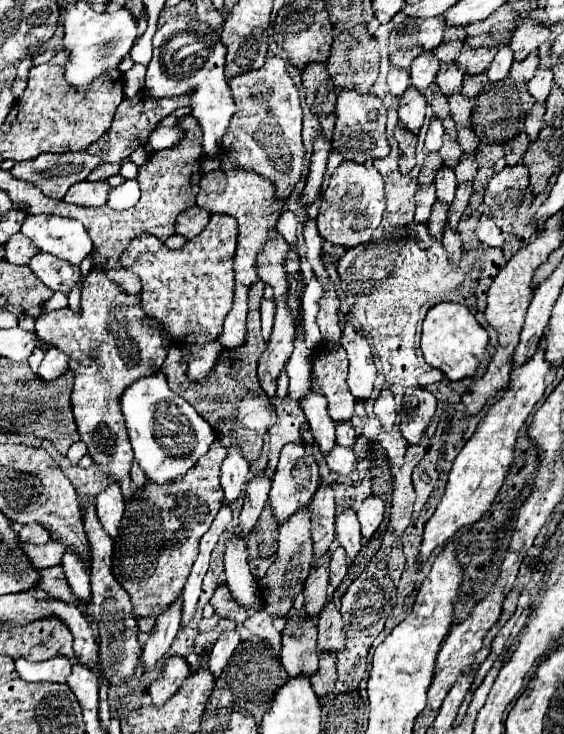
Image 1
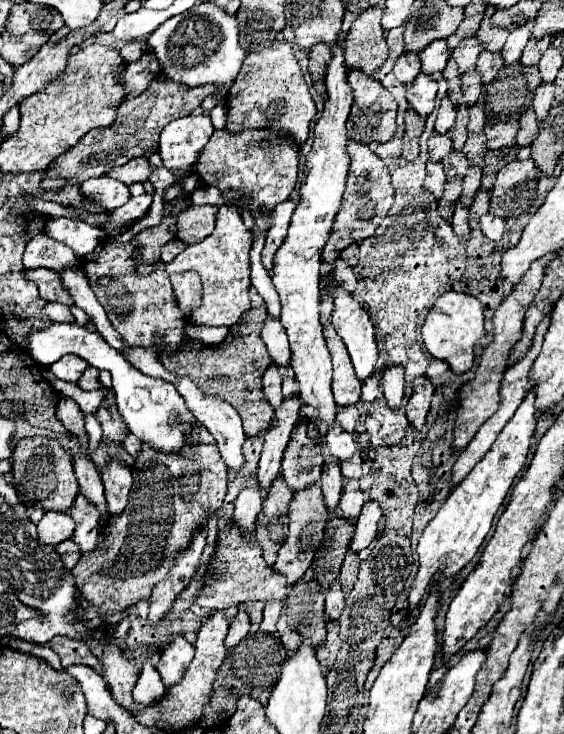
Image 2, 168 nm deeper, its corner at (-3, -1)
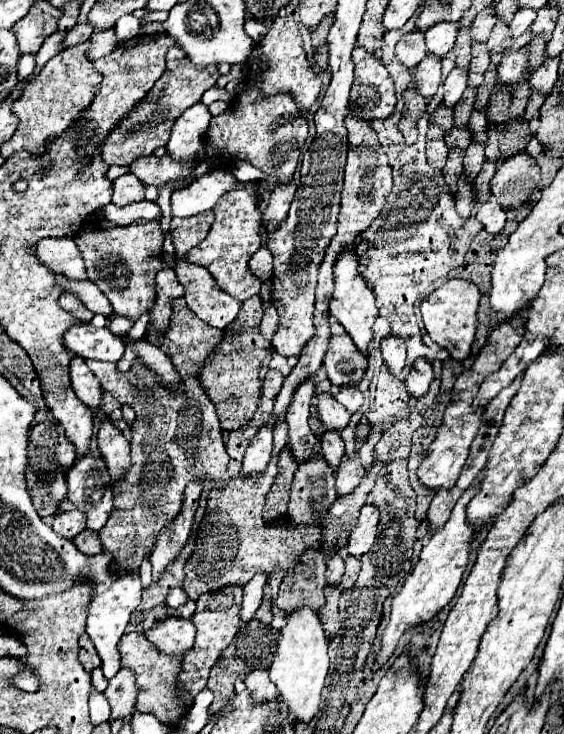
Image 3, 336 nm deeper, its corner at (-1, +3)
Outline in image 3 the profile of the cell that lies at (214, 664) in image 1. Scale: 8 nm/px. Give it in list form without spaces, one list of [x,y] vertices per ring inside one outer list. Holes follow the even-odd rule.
[[[255,575],[245,587],[243,587],[243,603],[241,603],[241,611],[239,611],[239,619],[241,623],[249,623],[249,619],[253,619],[261,599],[263,599],[263,587],[267,583],[267,575]]]

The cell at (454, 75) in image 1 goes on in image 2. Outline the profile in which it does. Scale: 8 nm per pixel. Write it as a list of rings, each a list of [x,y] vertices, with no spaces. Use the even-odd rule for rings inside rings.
[[[473,35],[473,37],[467,37],[463,39],[455,51],[453,51],[453,59],[459,67],[459,73],[467,73],[471,69],[475,69],[475,63],[477,63],[477,57],[481,53],[481,45],[479,45],[479,39]]]

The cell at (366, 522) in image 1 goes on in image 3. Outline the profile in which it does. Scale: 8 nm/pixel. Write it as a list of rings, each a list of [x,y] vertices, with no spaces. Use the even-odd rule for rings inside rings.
[[[363,505],[359,521],[349,535],[349,545],[347,545],[349,555],[359,557],[359,555],[363,555],[371,549],[371,545],[375,541],[375,535],[377,535],[377,521],[379,521],[377,507]]]

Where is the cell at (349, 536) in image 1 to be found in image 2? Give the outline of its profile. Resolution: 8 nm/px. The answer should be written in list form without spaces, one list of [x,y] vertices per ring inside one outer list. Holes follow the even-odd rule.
[[[349,479],[343,487],[343,495],[341,495],[341,501],[339,501],[339,507],[343,511],[343,517],[355,521],[361,513],[361,507],[363,507],[365,499],[363,499],[363,491],[359,487],[359,481],[355,479]]]

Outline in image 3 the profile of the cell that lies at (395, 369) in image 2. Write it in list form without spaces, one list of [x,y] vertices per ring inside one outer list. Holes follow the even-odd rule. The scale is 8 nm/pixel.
[[[389,335],[381,341],[379,349],[381,349],[383,363],[389,367],[389,373],[397,377],[405,367],[405,345],[403,345],[403,341],[395,335]]]

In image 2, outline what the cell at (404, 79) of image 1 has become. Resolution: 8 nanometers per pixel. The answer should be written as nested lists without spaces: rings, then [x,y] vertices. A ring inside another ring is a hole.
[[[403,53],[403,55],[395,61],[393,73],[395,73],[395,77],[397,77],[401,83],[409,85],[409,83],[421,73],[419,55],[415,55],[415,53]]]

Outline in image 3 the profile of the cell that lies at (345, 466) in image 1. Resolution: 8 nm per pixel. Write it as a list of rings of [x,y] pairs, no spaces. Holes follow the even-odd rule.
[[[321,393],[317,395],[317,411],[319,411],[319,419],[321,423],[331,429],[341,433],[347,423],[349,423],[349,413],[345,411],[345,407],[341,407],[329,393]]]

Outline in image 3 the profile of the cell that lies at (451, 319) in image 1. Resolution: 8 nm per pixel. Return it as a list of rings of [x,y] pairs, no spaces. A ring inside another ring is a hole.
[[[453,279],[447,281],[443,287],[435,289],[423,303],[421,303],[421,315],[425,329],[429,337],[443,349],[451,353],[455,361],[463,361],[471,353],[471,343],[475,339],[477,331],[477,307],[479,307],[479,289],[471,281]]]

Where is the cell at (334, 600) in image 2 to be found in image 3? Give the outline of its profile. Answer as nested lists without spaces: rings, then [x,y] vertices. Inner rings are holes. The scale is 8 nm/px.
[[[333,555],[333,557],[327,559],[327,585],[339,587],[341,577],[343,577],[343,557]]]

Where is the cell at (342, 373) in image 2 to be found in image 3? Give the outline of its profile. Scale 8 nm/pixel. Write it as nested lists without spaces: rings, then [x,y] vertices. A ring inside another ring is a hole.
[[[329,317],[329,325],[331,339],[323,359],[327,377],[335,387],[357,387],[365,375],[367,359],[357,351],[357,347],[353,347],[353,341],[345,333],[345,329],[337,323],[337,319]]]

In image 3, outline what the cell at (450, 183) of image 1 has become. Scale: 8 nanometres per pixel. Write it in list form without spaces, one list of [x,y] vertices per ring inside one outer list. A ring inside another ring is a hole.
[[[453,127],[445,133],[445,143],[449,149],[461,149],[465,151],[471,145],[471,135],[467,127]]]

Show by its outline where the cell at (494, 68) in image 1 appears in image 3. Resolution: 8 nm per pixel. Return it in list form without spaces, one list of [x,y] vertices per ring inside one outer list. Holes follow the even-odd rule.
[[[519,9],[517,13],[515,13],[515,19],[513,19],[513,23],[509,25],[509,29],[511,29],[511,35],[513,37],[521,37],[529,27],[531,27],[531,23],[535,21],[535,11],[533,9]]]

